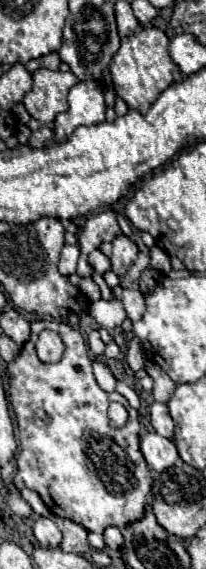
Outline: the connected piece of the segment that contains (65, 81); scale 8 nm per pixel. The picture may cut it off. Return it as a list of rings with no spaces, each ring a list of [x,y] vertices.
[[[38,68],[38,72],[34,72],[32,78],[34,86],[22,102],[32,118],[36,118],[42,124],[50,124],[54,122],[56,114],[66,112],[68,92],[78,82],[78,78],[72,72],[52,72],[48,68]]]

